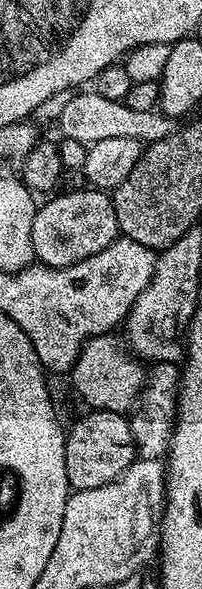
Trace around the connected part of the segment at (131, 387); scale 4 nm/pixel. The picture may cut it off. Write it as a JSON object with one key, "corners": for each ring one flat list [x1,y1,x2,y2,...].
{"corners":[[113,335,90,337,72,367,73,385,77,388,78,395,89,404,86,406,90,410,102,409,112,413,128,414,138,404,141,388,145,386,147,369,120,340,118,341]]}

